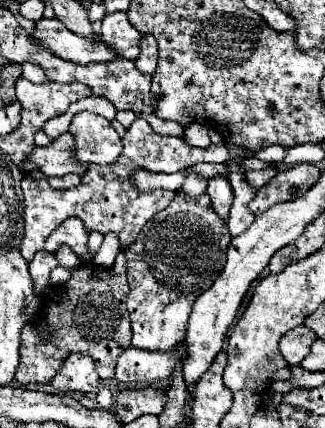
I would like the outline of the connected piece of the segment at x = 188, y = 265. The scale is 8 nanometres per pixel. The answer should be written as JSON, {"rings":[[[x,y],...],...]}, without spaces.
{"rings":[[[177,194],[165,210],[143,226],[139,238],[125,252],[131,288],[127,298],[133,328],[131,346],[167,352],[185,338],[191,306],[221,274],[229,242],[231,234],[225,228],[225,222],[213,212],[207,194],[201,198]]]}

